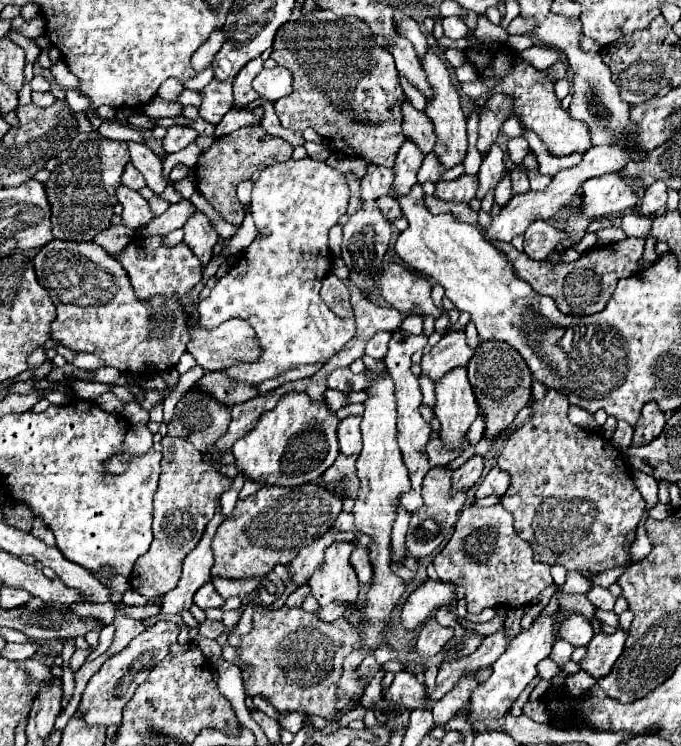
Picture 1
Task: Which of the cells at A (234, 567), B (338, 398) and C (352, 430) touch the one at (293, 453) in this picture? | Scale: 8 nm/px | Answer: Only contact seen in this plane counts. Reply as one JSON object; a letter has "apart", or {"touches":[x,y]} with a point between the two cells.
{"A":{"touches":[286,486]},"B":{"touches":[327,406]},"C":{"touches":[337,438]}}

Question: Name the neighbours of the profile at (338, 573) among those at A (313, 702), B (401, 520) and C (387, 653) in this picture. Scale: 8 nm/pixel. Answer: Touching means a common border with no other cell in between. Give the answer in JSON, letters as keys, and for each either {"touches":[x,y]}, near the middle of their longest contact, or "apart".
{"A":{"touches":[328,621]},"B":"apart","C":"apart"}

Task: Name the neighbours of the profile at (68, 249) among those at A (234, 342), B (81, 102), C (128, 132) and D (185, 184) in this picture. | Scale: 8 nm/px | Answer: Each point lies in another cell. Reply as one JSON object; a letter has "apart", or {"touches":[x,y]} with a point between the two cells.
{"A":{"touches":[189,338]},"B":"apart","C":"apart","D":"apart"}

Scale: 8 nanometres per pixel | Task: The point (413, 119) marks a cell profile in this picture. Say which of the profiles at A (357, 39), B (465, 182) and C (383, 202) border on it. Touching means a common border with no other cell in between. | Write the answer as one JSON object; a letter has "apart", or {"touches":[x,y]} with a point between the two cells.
{"A":{"touches":[401,117]},"B":"apart","C":"apart"}

